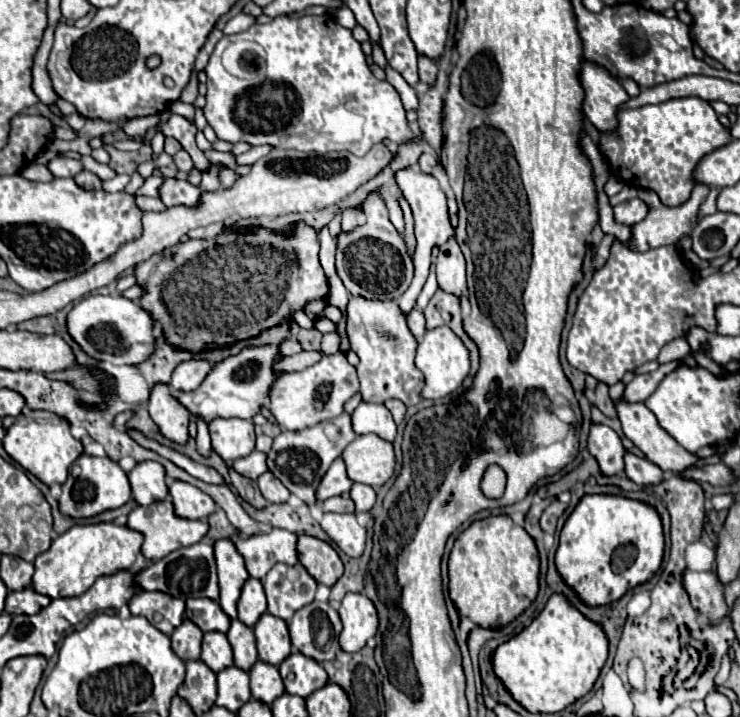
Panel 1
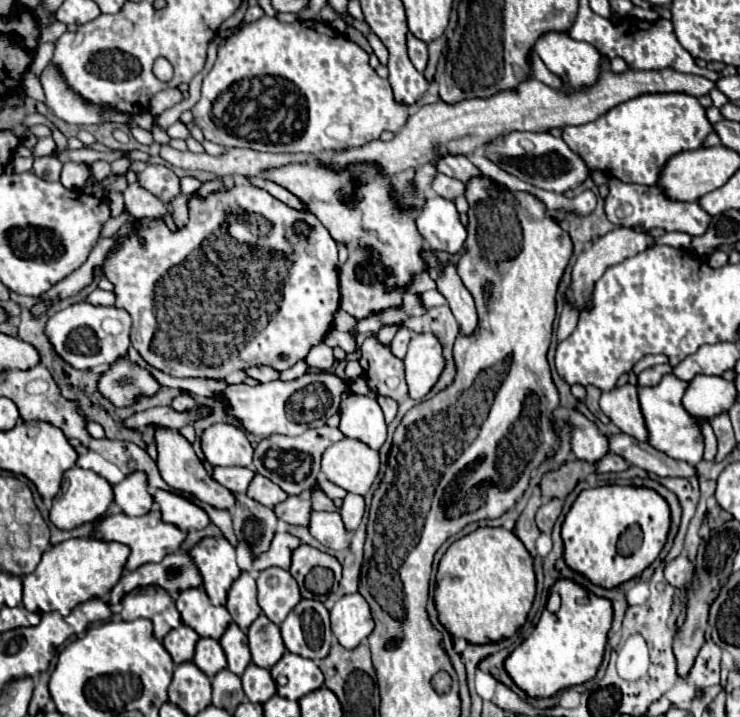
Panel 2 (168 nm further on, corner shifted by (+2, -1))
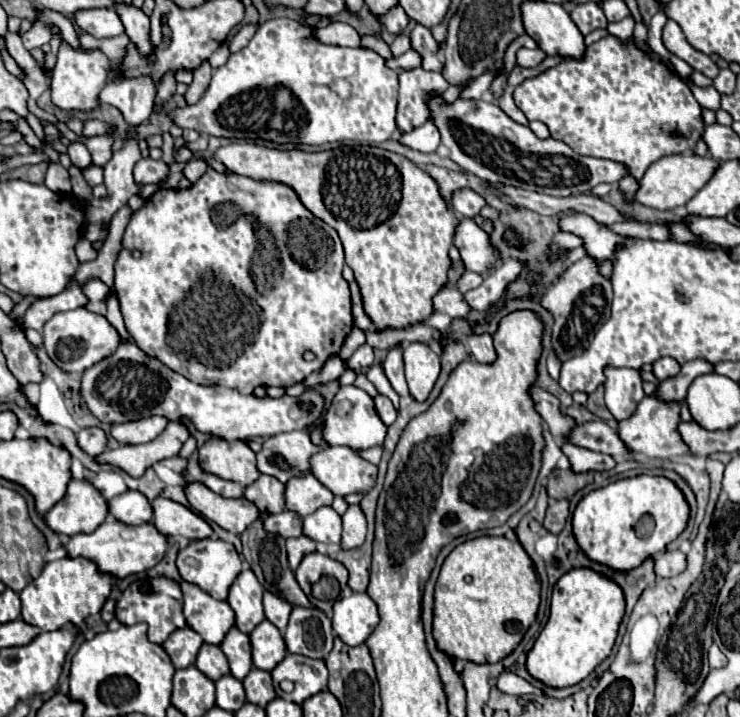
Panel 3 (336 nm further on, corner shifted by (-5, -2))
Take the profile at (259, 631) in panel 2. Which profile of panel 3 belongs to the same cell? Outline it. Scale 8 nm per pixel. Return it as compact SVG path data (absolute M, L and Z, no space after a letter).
M261 621L251 633L253 645L253 665L263 671L273 671L277 663L287 655L287 645L283 641L281 631L271 621Z

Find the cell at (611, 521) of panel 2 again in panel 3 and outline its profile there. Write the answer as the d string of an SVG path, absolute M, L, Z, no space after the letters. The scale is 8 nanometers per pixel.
M639 475L619 479L585 495L573 513L573 533L591 561L627 573L675 541L685 529L687 519L689 505L673 481Z

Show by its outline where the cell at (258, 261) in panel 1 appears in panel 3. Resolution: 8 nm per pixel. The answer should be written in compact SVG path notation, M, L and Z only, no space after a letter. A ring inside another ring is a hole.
M209 169L195 185L191 185L185 191L173 191L173 189L159 189L153 197L147 199L147 203L131 215L131 221L123 235L123 247L115 261L115 293L121 303L121 315L125 321L127 331L135 339L137 347L143 349L147 355L159 359L175 373L199 383L199 385L227 385L231 389L239 389L239 393L251 393L257 385L275 385L275 387L289 387L297 381L303 381L309 373L319 369L323 361L329 355L339 353L345 337L353 329L353 315L351 315L351 291L349 283L343 279L343 265L345 255L341 247L341 239L333 227L329 227L325 221L317 219L311 211L305 209L305 205L297 199L297 195L291 197L291 189L287 185L271 185L263 181L255 181L249 177L240 175L221 175L215 169ZM213 273L223 273L231 285L219 281ZM311 351L315 355L313 361L305 361L303 355Z

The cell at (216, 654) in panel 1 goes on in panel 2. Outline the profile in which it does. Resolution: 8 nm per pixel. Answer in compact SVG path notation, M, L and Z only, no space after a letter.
M200 638L196 644L196 652L192 662L208 676L216 676L216 672L226 668L226 656L224 650L220 648L220 644L212 638Z

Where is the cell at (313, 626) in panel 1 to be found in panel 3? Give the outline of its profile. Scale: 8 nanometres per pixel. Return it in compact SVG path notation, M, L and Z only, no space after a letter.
M295 607L285 631L289 653L299 653L311 659L325 659L333 649L331 619L317 607Z

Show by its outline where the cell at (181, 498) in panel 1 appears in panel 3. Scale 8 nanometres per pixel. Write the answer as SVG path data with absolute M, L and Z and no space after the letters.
M157 497L153 503L153 523L155 527L169 537L181 535L185 539L205 539L213 533L211 525L197 513L193 513L191 509L187 509L185 505L165 499L165 497Z

